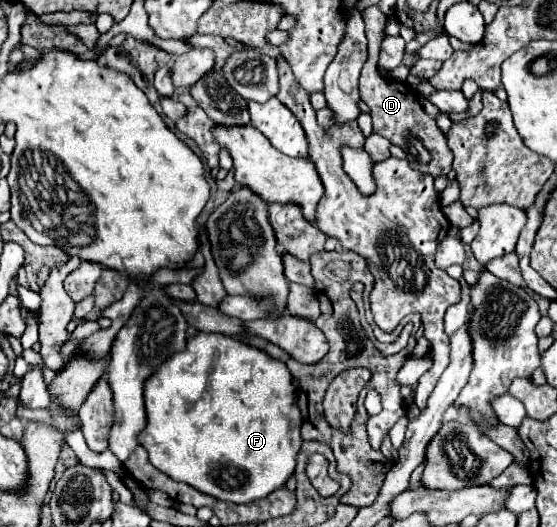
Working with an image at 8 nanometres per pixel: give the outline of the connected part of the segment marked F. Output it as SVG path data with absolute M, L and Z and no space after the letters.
M199 333L191 339L187 339L187 349L173 355L173 359L169 359L169 363L163 363L157 369L157 373L153 373L153 379L149 379L149 383L145 383L145 409L147 409L147 427L139 435L139 443L147 449L149 461L159 471L169 475L171 479L183 481L183 483L195 487L197 491L203 491L215 499L223 499L223 501L231 501L231 503L249 503L253 499L261 499L265 495L273 493L275 489L281 489L287 483L287 479L295 473L297 455L299 455L299 449L303 443L303 439L301 439L303 419L301 419L301 409L297 407L297 393L295 393L291 373L285 363L281 363L281 361L269 357L265 351L245 345L233 337L227 337L221 333Z

